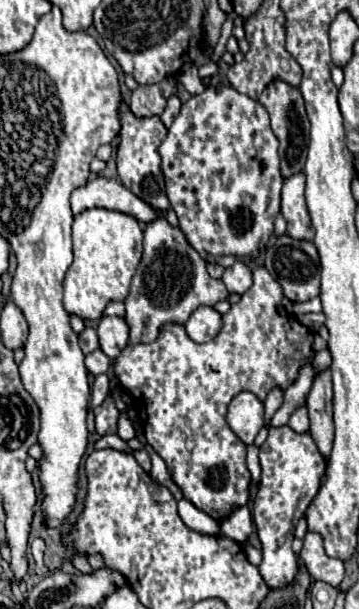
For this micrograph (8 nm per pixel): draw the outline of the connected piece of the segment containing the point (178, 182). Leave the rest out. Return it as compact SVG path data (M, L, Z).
M207 87L201 95L183 103L181 113L159 145L167 197L179 217L181 231L207 263L231 267L235 261L257 259L273 233L273 221L281 203L281 171L277 171L277 137L269 127L269 115L259 101L237 93L233 87Z

